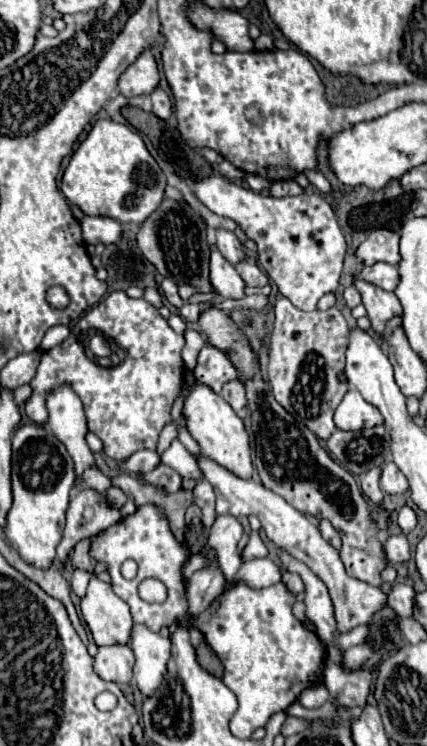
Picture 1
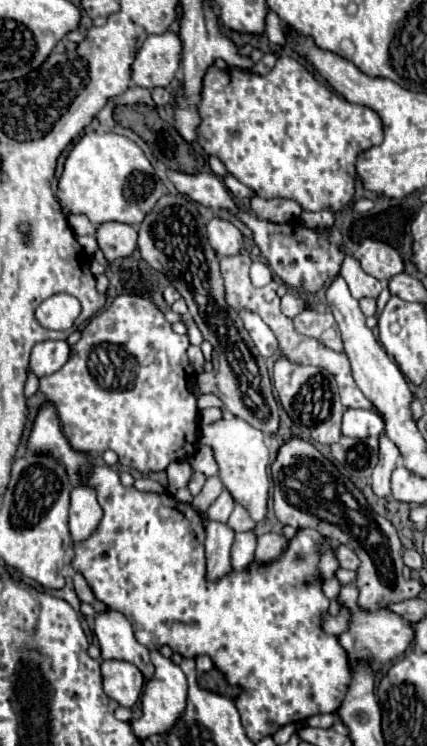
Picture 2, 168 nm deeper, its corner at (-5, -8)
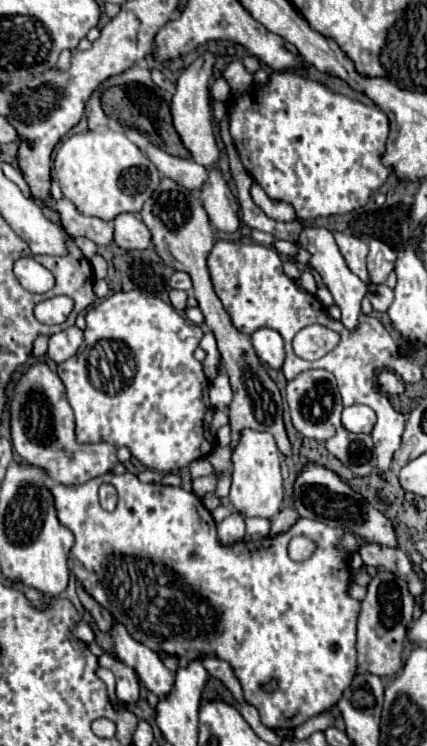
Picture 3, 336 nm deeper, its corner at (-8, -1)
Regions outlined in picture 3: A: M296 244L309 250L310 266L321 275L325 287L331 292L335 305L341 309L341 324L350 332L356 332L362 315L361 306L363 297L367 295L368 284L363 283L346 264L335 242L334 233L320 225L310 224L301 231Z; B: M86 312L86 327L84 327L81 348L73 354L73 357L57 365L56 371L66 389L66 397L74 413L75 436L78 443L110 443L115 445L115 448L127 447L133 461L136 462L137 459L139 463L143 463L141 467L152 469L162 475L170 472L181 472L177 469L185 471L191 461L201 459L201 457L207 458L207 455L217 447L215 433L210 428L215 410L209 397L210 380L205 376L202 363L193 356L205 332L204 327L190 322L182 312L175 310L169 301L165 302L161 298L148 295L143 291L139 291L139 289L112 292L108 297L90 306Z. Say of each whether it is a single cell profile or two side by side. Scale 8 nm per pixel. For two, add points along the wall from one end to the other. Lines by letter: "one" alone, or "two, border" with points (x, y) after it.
A: one
B: one

